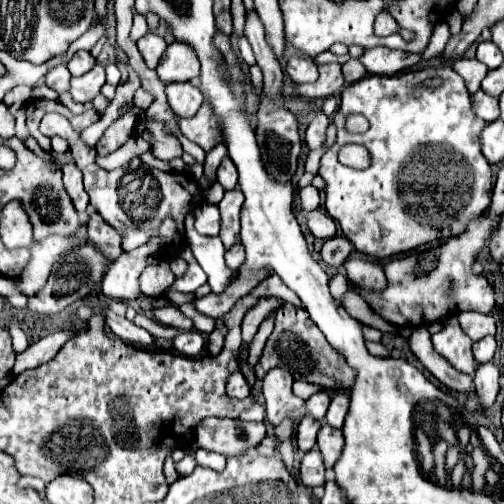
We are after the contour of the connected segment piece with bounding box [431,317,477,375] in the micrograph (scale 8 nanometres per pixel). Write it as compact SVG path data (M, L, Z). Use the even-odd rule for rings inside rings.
M451 317L439 333L431 335L431 341L433 341L435 351L443 355L457 371L467 373L467 375L475 373L477 363L471 353L473 341L461 331L457 317Z

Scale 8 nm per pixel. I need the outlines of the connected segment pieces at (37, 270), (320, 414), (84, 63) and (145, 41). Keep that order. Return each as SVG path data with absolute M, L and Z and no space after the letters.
M73 235L73 237L47 237L41 243L33 243L31 245L31 261L25 269L25 273L21 273L21 277L17 279L17 287L25 293L25 295L35 295L47 281L51 267L55 263L55 259L71 249L73 245L79 243L81 235Z
M315 393L311 395L307 401L305 401L305 407L307 407L307 413L315 419L323 419L325 413L327 413L327 407L329 407L329 395L327 393Z
M77 51L73 55L73 59L67 63L67 69L71 71L71 75L83 75L87 73L89 69L95 67L95 57L89 53L89 51Z
M147 33L145 37L141 37L137 41L137 49L141 51L141 55L143 55L143 59L145 59L145 63L147 63L149 69L157 67L159 59L161 59L161 55L165 51L165 47L167 47L165 39L161 35L157 35L157 33Z

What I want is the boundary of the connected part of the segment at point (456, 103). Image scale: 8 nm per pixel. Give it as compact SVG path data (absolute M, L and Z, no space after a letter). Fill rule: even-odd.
M443 63L437 67L425 67L421 71L407 71L395 77L369 75L355 81L343 89L341 105L333 121L337 125L337 141L323 155L319 169L319 175L325 179L325 209L333 219L337 219L343 235L359 253L383 259L431 241L455 237L465 231L465 225L473 217L479 217L490 207L493 175L479 147L479 133L485 127L485 121L471 111L469 91L451 65ZM431 77L441 77L443 85L439 89L425 89L423 83ZM351 113L367 117L371 127L365 133L349 133L345 123ZM347 143L367 147L371 155L371 165L367 169L343 167L337 161L339 149ZM409 161L413 161L413 173L405 173Z

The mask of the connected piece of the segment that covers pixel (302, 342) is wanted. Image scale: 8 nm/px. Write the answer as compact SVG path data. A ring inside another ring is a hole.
M283 303L281 309L275 313L275 329L269 335L263 355L255 367L257 379L263 379L265 373L273 367L283 367L293 375L293 379L321 385L325 389L347 389L353 385L353 377L355 377L349 365L345 365L345 359L335 349L331 349L331 345L325 341L325 335L311 321L309 313L297 309L291 303Z

